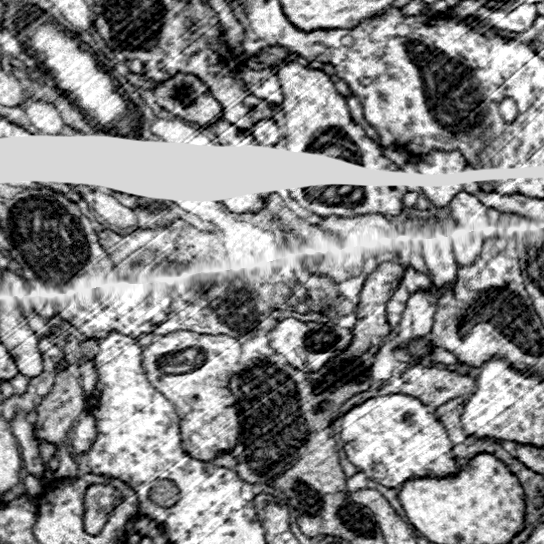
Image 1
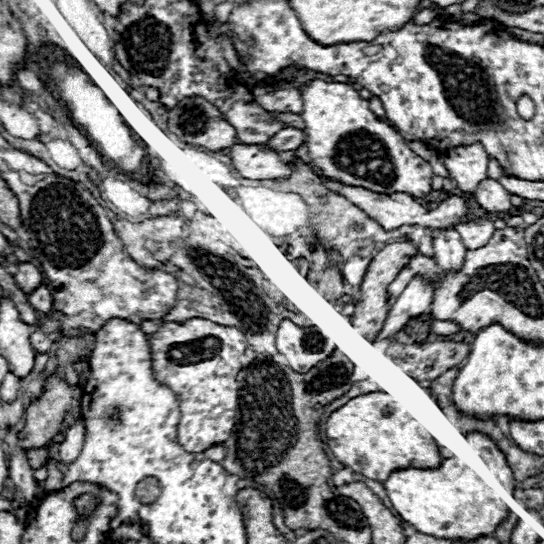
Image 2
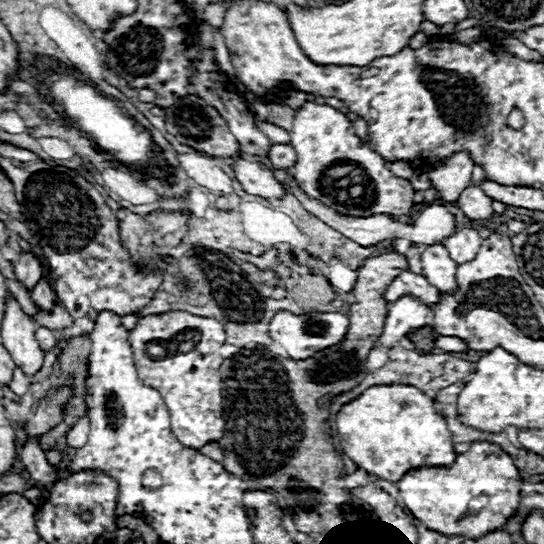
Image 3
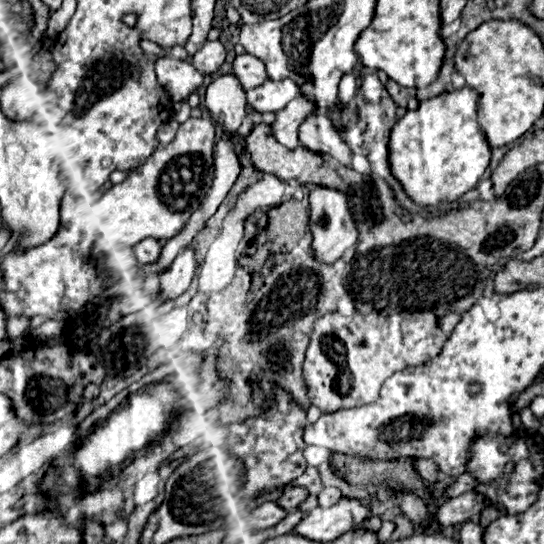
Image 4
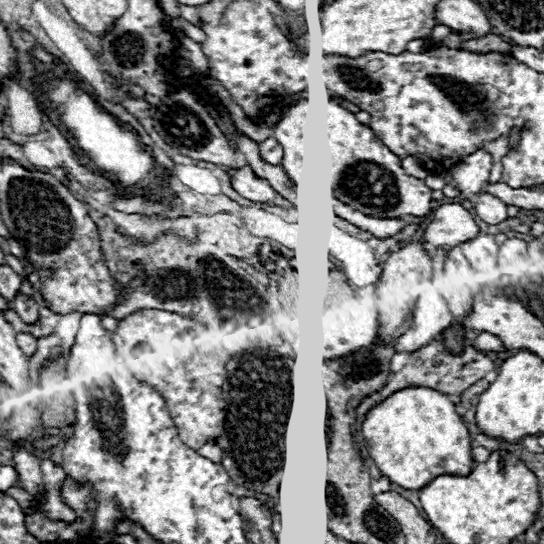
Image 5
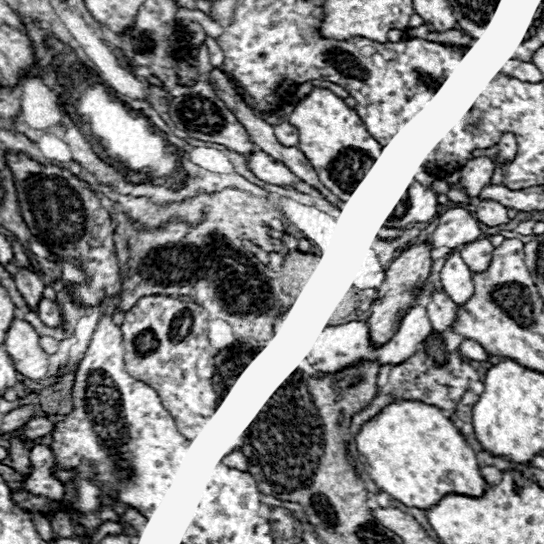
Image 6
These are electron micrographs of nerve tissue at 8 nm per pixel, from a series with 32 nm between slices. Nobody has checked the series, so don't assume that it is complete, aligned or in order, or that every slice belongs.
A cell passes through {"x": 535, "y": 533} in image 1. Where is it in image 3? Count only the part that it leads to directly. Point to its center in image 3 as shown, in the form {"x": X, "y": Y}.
{"x": 536, "y": 529}

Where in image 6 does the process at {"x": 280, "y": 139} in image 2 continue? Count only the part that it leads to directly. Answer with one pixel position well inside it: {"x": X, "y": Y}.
{"x": 286, "y": 134}

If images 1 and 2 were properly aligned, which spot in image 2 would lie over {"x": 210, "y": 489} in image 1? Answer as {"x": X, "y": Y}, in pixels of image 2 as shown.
{"x": 192, "y": 482}

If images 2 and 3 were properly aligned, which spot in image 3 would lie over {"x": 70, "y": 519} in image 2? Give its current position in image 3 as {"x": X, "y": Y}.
{"x": 79, "y": 501}

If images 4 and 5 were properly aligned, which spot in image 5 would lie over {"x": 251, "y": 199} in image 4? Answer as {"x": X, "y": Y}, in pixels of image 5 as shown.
{"x": 352, "y": 253}

